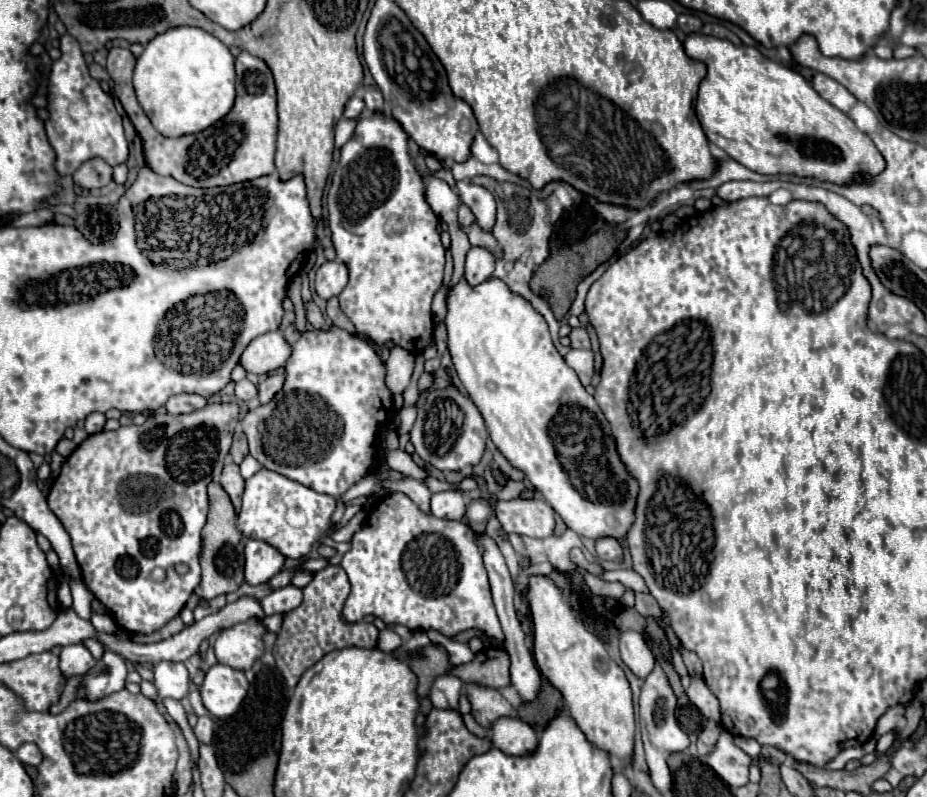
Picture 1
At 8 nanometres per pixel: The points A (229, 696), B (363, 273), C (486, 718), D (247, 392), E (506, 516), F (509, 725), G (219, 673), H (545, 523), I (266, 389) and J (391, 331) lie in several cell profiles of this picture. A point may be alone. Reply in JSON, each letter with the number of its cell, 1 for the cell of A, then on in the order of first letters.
{"A":1,"B":2,"C":3,"D":4,"E":5,"F":6,"G":1,"H":5,"I":7,"J":2}

